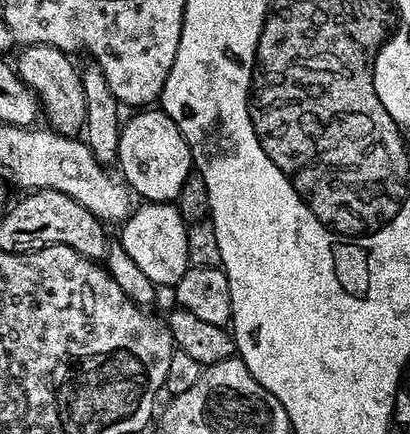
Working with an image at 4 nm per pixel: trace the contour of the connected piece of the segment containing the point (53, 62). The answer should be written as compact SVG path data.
M28 44L17 49L18 76L38 95L41 115L45 123L61 136L77 137L86 126L84 86L79 65L74 65L69 55L56 46Z

